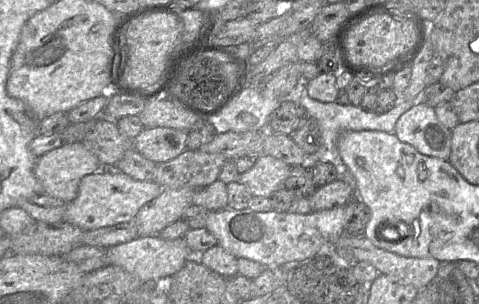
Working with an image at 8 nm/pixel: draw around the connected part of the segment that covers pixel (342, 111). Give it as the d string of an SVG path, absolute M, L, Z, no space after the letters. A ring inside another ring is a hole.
M303 75L299 77L299 80L295 86L295 93L292 98L295 98L307 111L308 118L313 118L317 121L321 132L321 145L315 153L315 160L321 162L331 163L336 169L336 178L347 182L352 186L354 192L356 192L356 180L351 173L350 169L342 160L338 150L338 139L340 135L345 131L362 131L362 130L377 130L387 133L394 132L395 124L398 118L407 110L409 110L414 102L417 100L400 99L398 103L386 113L375 113L373 111L365 111L360 106L352 104L341 105L337 102L324 103L311 98L307 92L307 83Z

